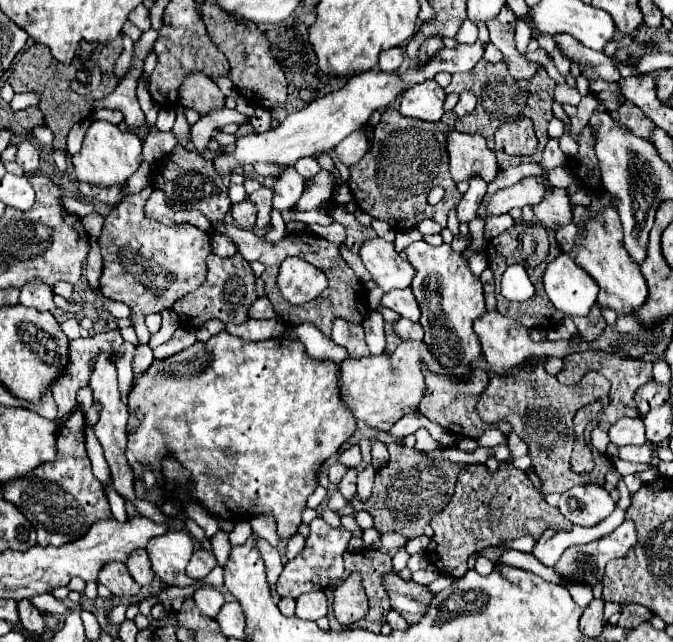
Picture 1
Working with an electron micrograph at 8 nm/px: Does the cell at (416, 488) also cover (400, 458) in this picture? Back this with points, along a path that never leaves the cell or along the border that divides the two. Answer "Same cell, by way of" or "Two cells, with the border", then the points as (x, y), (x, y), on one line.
Same cell, by way of (404, 475)

